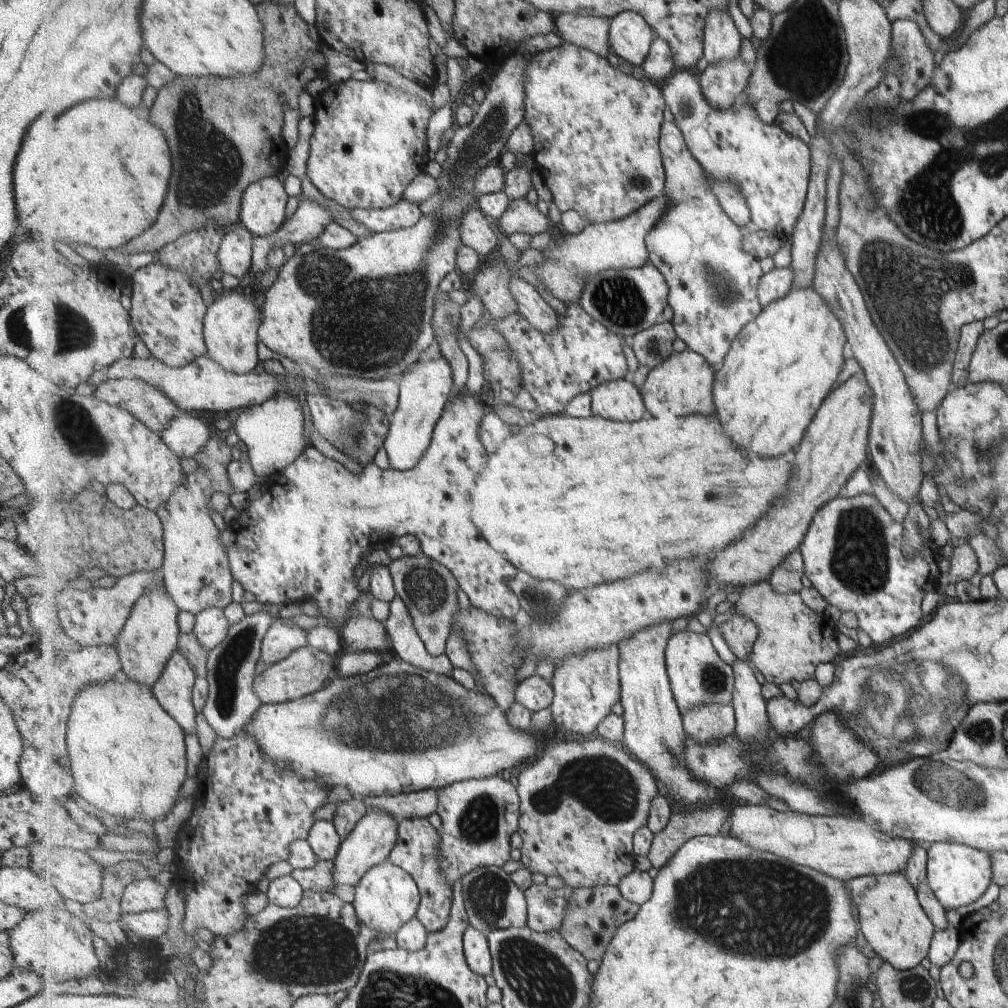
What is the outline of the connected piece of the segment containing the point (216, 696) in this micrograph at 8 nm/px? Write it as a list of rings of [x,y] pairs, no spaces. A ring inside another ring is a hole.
[[[255,613],[247,615],[238,623],[230,626],[227,638],[213,650],[208,658],[208,681],[210,693],[201,713],[207,723],[219,737],[230,739],[245,730],[263,704],[254,691],[254,678],[257,662],[262,658],[262,646],[275,620],[269,614]]]

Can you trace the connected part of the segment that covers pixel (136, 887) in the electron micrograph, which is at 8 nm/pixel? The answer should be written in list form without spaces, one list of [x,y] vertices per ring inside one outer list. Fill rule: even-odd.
[[[153,879],[127,885],[121,898],[122,914],[165,909],[167,889]]]

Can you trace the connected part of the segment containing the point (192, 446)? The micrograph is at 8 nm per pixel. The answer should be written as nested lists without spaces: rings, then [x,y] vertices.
[[[180,410],[160,434],[177,456],[195,458],[207,446],[213,433],[214,429],[210,424],[197,416],[191,416],[188,411]]]

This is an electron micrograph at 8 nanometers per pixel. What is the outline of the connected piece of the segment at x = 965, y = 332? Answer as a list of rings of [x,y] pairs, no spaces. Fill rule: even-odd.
[[[973,321],[963,325],[958,332],[958,350],[954,360],[954,384],[964,383],[967,376],[967,363],[971,358],[971,353],[975,348],[978,336],[985,330],[981,321]]]

